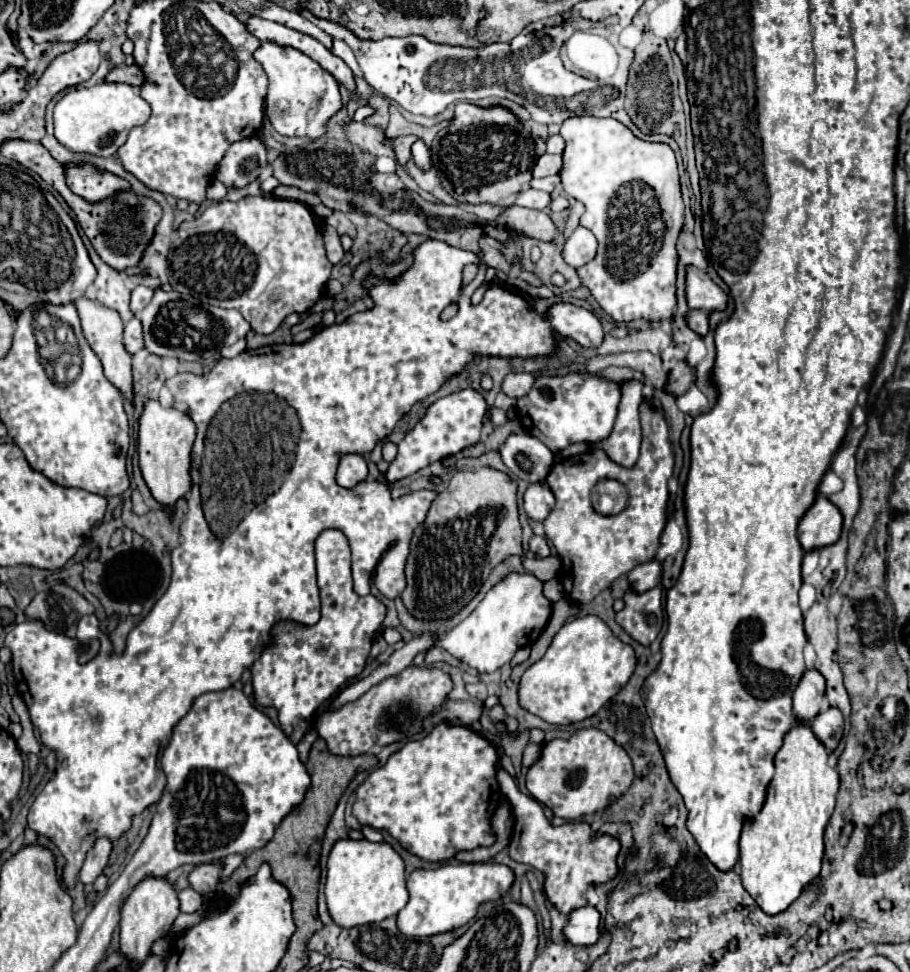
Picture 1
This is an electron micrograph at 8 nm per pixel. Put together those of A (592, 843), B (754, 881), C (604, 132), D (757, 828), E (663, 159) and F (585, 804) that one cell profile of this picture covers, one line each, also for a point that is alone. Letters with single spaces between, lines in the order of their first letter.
A
B D
C E
F

